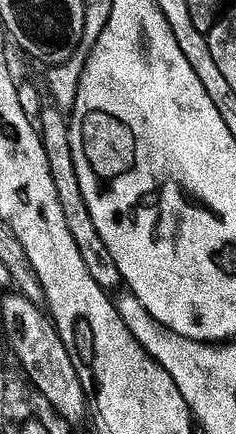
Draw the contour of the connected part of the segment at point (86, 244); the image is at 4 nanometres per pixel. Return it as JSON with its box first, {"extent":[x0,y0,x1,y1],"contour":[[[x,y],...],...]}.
{"extent":[40,107,123,291],"contour":[[[57,107],[43,108],[40,116],[40,132],[44,151],[48,151],[48,167],[52,167],[52,183],[56,183],[56,199],[60,199],[60,207],[64,207],[64,219],[68,222],[68,231],[76,242],[76,247],[80,250],[80,255],[84,258],[84,264],[87,265],[92,279],[96,279],[96,283],[100,283],[102,289],[114,291],[117,285],[123,284],[123,279],[104,239],[100,239],[100,231],[96,231],[92,211],[88,211],[88,203],[84,203],[84,195],[80,192],[76,162],[72,159],[70,123],[67,114]]]}

